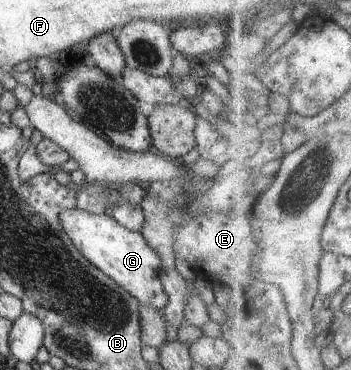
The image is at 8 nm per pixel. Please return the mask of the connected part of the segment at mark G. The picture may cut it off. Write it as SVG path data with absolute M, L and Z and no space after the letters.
M78 207L62 210L59 221L62 230L74 243L78 252L118 286L129 292L138 302L142 305L150 305L159 311L167 306L169 296L159 277L160 257L150 248L140 232L124 228L110 214L97 215Z

